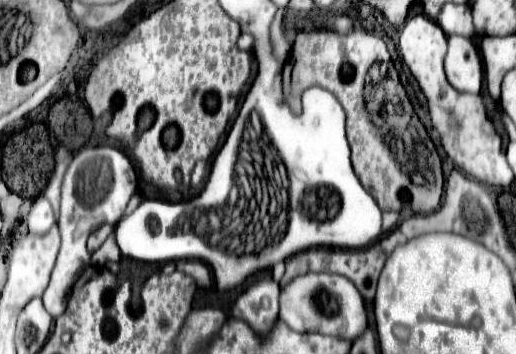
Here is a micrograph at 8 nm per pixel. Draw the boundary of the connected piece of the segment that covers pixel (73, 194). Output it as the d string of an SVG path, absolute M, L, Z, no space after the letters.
M102 146L102 148L84 148L74 156L62 184L62 204L60 204L60 220L58 220L62 246L52 272L52 280L42 296L46 310L54 318L58 318L64 312L66 300L70 296L76 278L80 276L82 268L90 264L90 254L86 250L88 236L102 224L114 226L122 218L136 188L138 188L138 178L132 168L132 162L126 158L124 152L110 146Z

